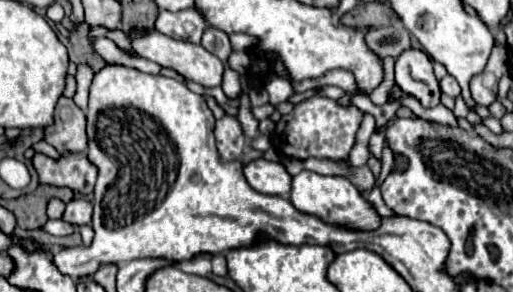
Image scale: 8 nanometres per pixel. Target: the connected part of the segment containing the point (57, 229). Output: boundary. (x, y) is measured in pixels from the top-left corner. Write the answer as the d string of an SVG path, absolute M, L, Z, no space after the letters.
M47 220L41 228L43 232L49 232L53 236L67 236L73 232L73 226L71 224L65 224L63 220Z

